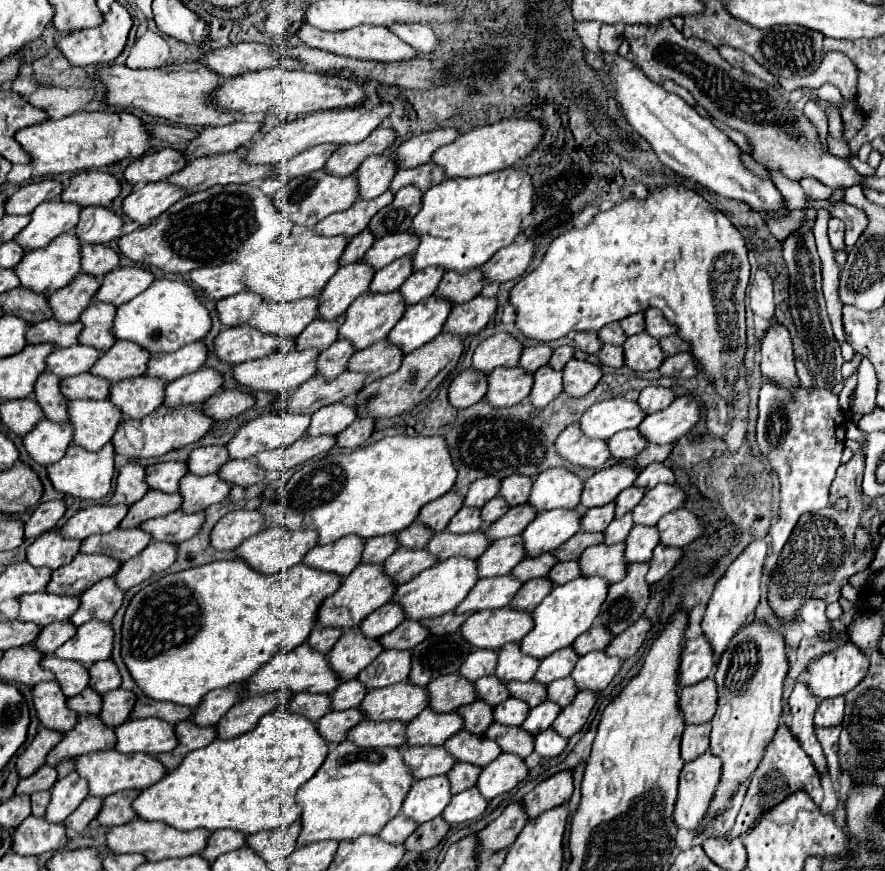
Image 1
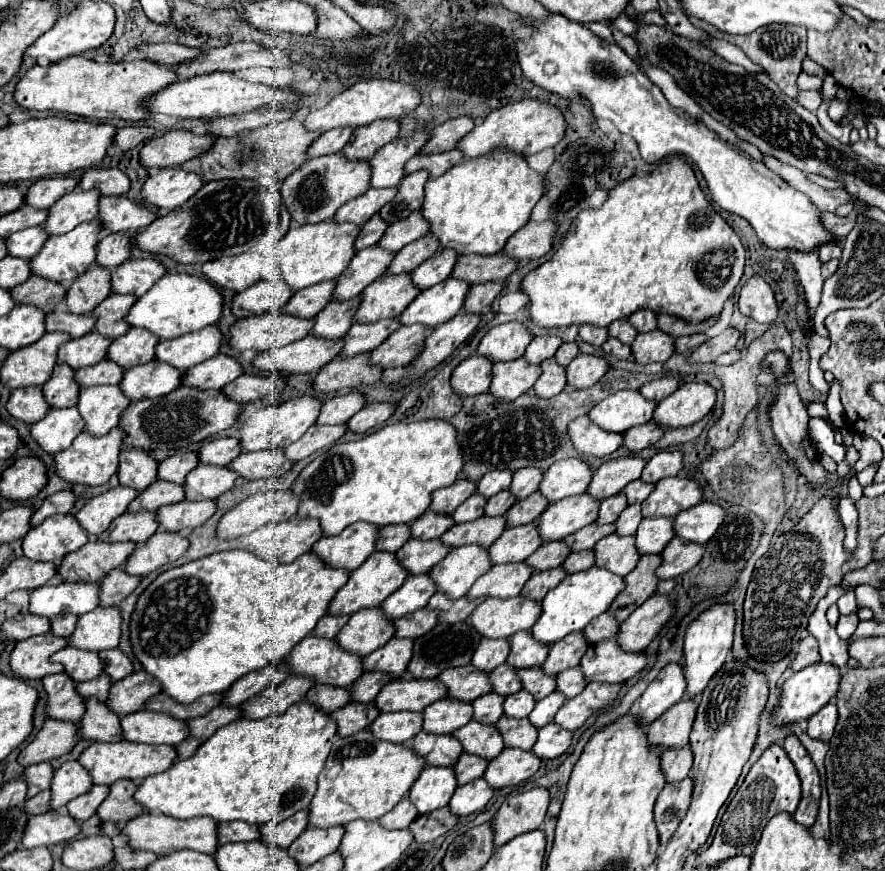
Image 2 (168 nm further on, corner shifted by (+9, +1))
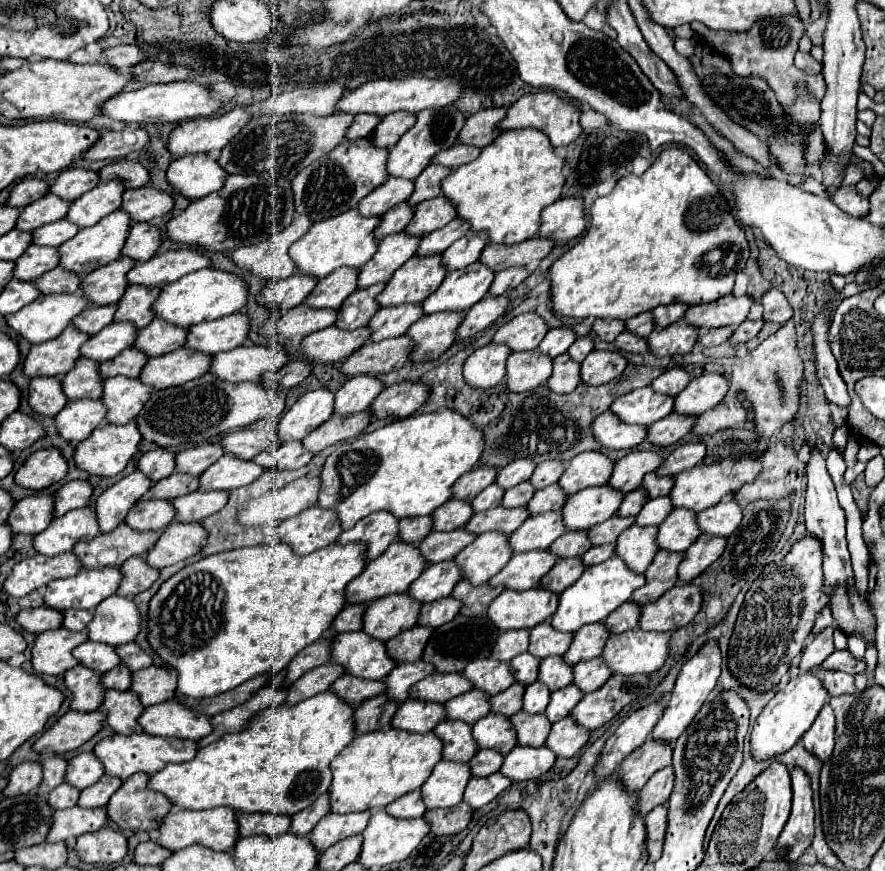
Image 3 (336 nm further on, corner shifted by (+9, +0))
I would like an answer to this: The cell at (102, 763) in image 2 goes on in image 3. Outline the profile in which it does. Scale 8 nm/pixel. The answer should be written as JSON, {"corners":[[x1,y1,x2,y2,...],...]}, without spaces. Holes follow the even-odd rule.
{"corners":[[137,733,137,735,129,735,129,737,123,737,123,735,105,737,95,745,93,753,103,763,105,775,125,779,125,777,139,773,139,771,153,775,169,763,191,761,197,753,197,745,195,745,195,741,187,741,187,739,171,739,171,737,167,739,167,737,151,737,145,733]]}

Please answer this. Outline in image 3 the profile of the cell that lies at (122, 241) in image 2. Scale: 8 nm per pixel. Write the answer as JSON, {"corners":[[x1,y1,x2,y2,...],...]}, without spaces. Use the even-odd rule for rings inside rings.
{"corners":[[137,223,133,225,133,231,129,231,129,237,123,245,123,257,129,257,137,263,147,261,151,255,155,255,159,243,161,243,161,237,155,225]]}

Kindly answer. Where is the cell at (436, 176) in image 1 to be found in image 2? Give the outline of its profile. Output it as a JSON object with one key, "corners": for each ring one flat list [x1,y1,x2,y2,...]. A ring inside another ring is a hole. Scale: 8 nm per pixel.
{"corners":[[449,150,443,154,417,154,407,162,407,174,415,172,415,170,427,170,431,174,431,178,437,178,441,174,445,174,449,168,453,168,455,164,459,164,463,160,463,154,459,150]]}

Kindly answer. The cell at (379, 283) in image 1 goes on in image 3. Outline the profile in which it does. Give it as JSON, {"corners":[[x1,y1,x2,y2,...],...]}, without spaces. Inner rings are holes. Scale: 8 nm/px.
{"corners":[[453,219,449,225,427,233,425,237,421,237,421,243,417,247,419,257,429,257,429,255,439,255,443,253,451,243,455,243,457,239,461,239,465,233,469,231,469,227,461,221,461,219]]}

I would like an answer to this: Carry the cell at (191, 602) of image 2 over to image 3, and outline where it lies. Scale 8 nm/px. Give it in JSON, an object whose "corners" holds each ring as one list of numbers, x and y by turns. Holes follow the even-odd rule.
{"corners":[[285,543,279,545,257,545,257,547,243,547,243,549,233,549,227,553,215,553,215,557,205,557,197,563,191,563,187,567,183,567,179,573,171,575,161,587,159,591,153,595,153,599,149,601,149,633,147,633,147,641,151,645,151,649,161,657,161,661,177,671,177,691,187,695,187,697,195,697,195,699,203,699,203,697,213,697,219,693,225,693,241,683,245,683,247,679,253,679,257,675,263,673,279,673,287,667,287,663,307,645,315,643,331,625,331,621,335,619,335,615,343,609,345,605,345,585,355,579,363,567,365,567,365,547,359,543,347,543,347,545,329,545,323,547,319,551,313,551,309,555,293,555,291,547]]}

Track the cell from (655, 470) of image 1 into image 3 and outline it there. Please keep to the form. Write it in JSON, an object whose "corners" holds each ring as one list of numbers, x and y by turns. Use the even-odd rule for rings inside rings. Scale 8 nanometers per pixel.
{"corners":[[687,443,687,445,679,445,665,461,663,465,655,471,657,475,677,475,681,471,693,469,695,465,701,463,701,459,705,457,705,445,703,443]]}

